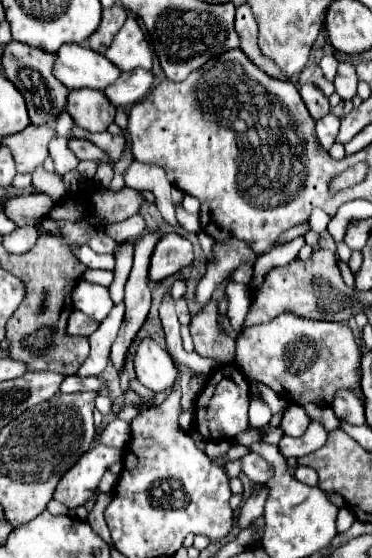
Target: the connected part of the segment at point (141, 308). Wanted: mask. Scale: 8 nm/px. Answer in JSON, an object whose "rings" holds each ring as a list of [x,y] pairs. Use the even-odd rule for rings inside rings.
{"rings":[[[147,234],[135,244],[135,262],[133,262],[133,270],[131,270],[131,276],[125,286],[127,310],[125,310],[125,318],[123,318],[121,330],[117,334],[117,340],[111,346],[111,362],[119,372],[125,366],[125,358],[127,358],[127,350],[129,350],[131,342],[135,340],[139,328],[143,326],[143,322],[147,320],[147,314],[149,314],[149,306],[151,306],[151,292],[147,286],[149,262],[151,262],[153,246],[157,244],[159,238],[161,238],[161,234]]]}

